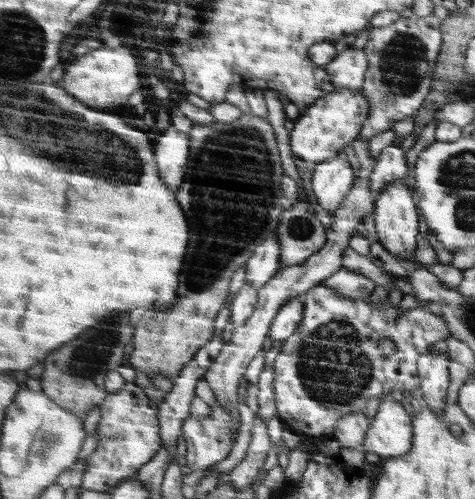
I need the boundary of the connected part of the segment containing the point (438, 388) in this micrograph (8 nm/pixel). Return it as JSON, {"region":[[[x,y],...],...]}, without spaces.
{"region":[[[427,352],[420,356],[420,388],[423,402],[436,414],[444,410],[450,383],[448,369],[451,359],[446,353]]]}

